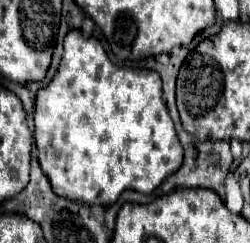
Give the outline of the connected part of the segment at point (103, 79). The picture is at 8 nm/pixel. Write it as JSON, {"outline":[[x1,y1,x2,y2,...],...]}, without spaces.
{"outline":[[76,29,68,31,64,39,64,57,56,77,36,95,34,125,38,159,52,191,82,205,112,205,126,189,152,193,182,165,184,157,174,123,162,101,160,75,146,69,116,67,98,39,86,39]]}

